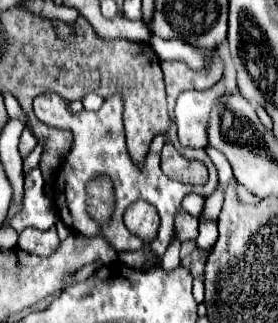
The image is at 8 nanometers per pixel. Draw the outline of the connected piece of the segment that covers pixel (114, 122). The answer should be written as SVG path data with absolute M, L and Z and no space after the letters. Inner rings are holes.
M37 96L37 100L33 102L33 108L35 108L35 116L51 126L51 128L59 128L59 130L69 130L73 134L73 144L71 144L71 150L61 166L61 170L65 172L65 190L63 190L63 196L65 196L65 202L67 202L67 210L59 210L59 214L65 214L67 218L61 218L71 230L83 234L83 236L97 236L97 234L103 234L103 238L117 250L117 252L125 252L125 250L137 250L137 248L143 248L143 242L141 238L129 234L129 230L125 228L123 224L123 212L127 210L127 206L131 206L133 202L137 200L145 200L149 204L153 204L161 216L161 228L159 228L159 234L157 238L149 244L153 248L153 252L157 252L157 256L161 258L163 252L167 250L173 234L175 234L175 216L177 216L177 210L181 208L181 200L195 192L203 198L211 196L217 186L219 186L219 178L217 178L217 168L213 166L213 162L209 160L207 152L205 150L191 150L191 148L183 148L181 146L177 136L177 126L172 121L171 126L167 134L157 135L153 144L151 144L151 150L149 150L149 156L147 156L147 162L145 166L135 166L131 160L129 160L129 154L127 154L127 148L125 148L125 132L123 132L123 96L109 96L105 98L103 106L97 110L97 112L85 112L81 111L81 114L72 115L69 114L67 104L65 100L57 100L57 96ZM165 140L171 140L171 143L176 146L177 150L181 150L183 156L191 158L191 160L201 160L203 164L207 164L209 168L209 182L205 186L187 186L187 184L181 184L181 182L175 182L175 180L169 180L161 168L159 168L159 156L161 156L161 148L165 144ZM99 174L109 174L113 178L113 184L115 184L115 198L117 198L117 204L111 222L107 222L104 225L97 224L95 220L91 220L85 212L85 202L83 202L83 188L85 184L99 176Z

